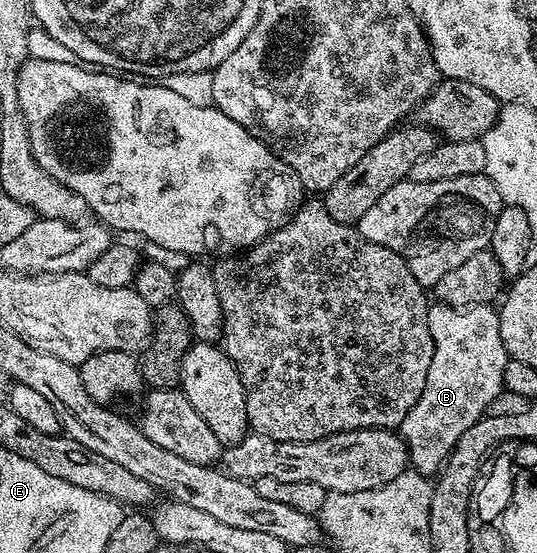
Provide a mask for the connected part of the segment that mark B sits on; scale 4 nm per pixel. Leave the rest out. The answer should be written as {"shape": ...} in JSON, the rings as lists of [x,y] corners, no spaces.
{"shape":[[[490,304],[465,308],[431,305],[428,332],[432,332],[434,345],[432,368],[428,368],[420,400],[404,416],[400,437],[407,448],[409,465],[419,474],[434,476],[441,471],[456,440],[484,417],[488,404],[502,393],[508,355],[504,340],[500,340],[498,310]]]}

